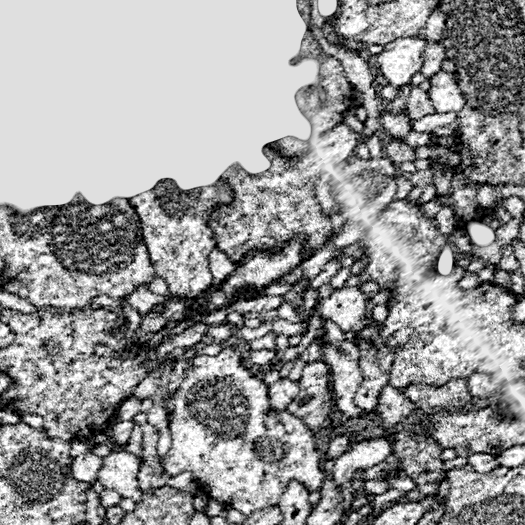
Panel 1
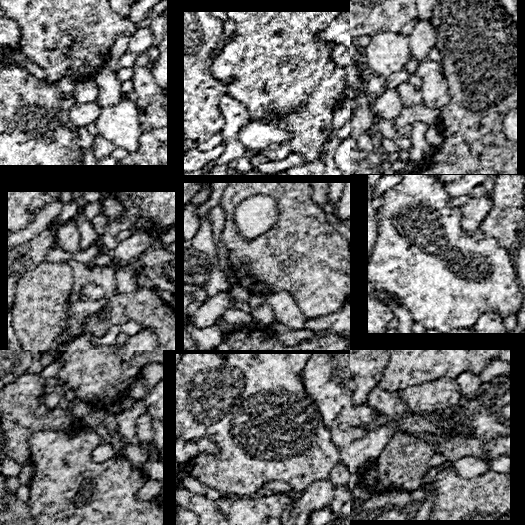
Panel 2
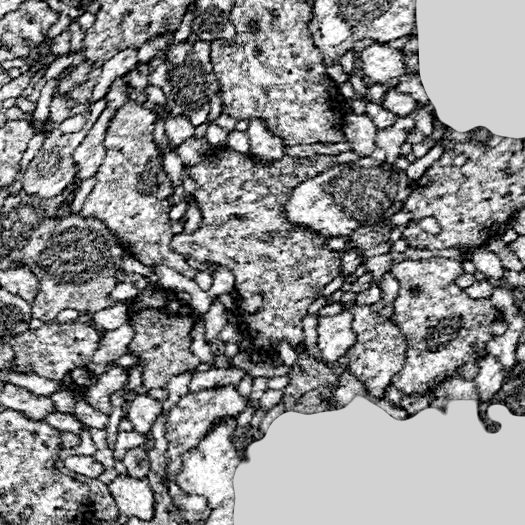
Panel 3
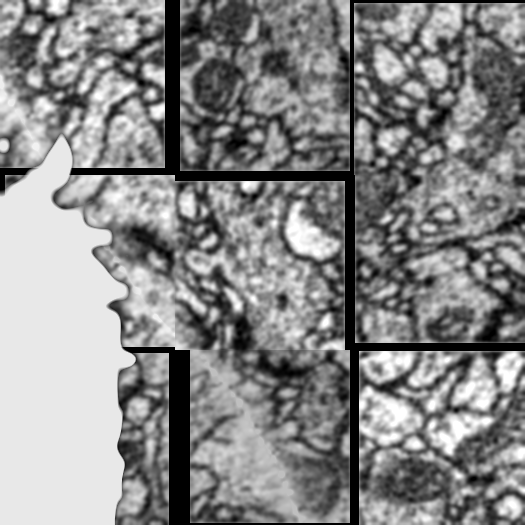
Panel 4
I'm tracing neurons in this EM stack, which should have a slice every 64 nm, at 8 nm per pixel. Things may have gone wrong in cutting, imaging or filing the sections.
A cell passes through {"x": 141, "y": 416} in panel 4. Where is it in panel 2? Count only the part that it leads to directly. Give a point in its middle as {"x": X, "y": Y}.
{"x": 140, "y": 43}

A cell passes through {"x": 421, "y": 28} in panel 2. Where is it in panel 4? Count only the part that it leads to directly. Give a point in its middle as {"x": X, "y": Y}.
{"x": 444, "y": 21}

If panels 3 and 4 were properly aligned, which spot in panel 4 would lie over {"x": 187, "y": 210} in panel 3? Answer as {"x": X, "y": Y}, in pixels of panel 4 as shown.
{"x": 201, "y": 214}

